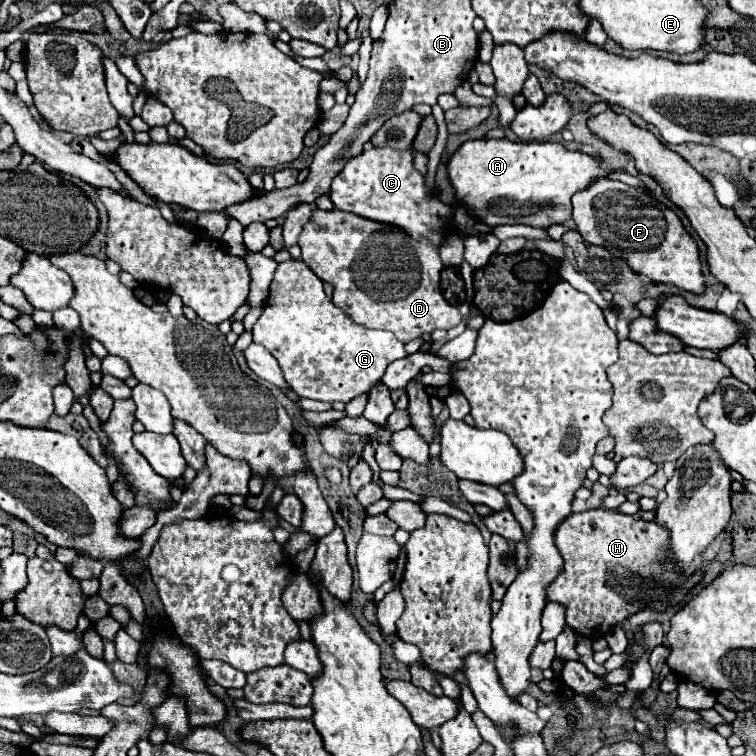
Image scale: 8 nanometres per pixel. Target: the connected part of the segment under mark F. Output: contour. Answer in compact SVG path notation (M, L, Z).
M594 180L590 188L572 196L572 218L580 236L596 246L608 248L612 256L624 258L630 268L654 282L668 282L694 294L704 292L698 246L684 230L678 216L648 192L614 180Z

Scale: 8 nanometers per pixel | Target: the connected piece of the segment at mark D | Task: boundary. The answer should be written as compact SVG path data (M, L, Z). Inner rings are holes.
M316 208L298 238L298 246L302 248L302 262L312 268L322 282L334 286L334 304L364 328L394 332L396 338L406 344L418 338L426 340L434 330L450 330L462 322L458 308L448 304L440 292L440 272L444 264L438 254L440 250L434 248L430 240L414 240L400 228L390 228L390 224L378 224L376 220L366 220L350 212L338 212L336 208L328 212Z

